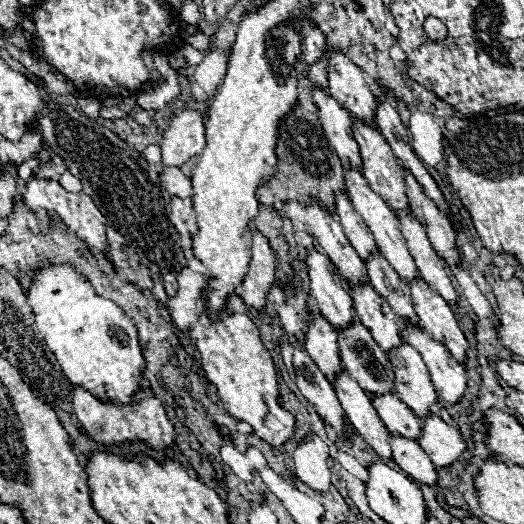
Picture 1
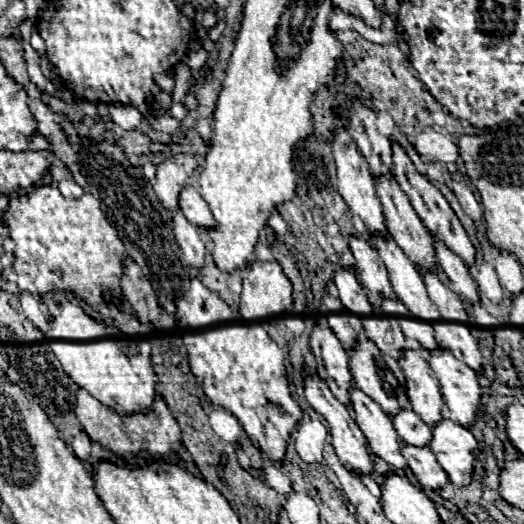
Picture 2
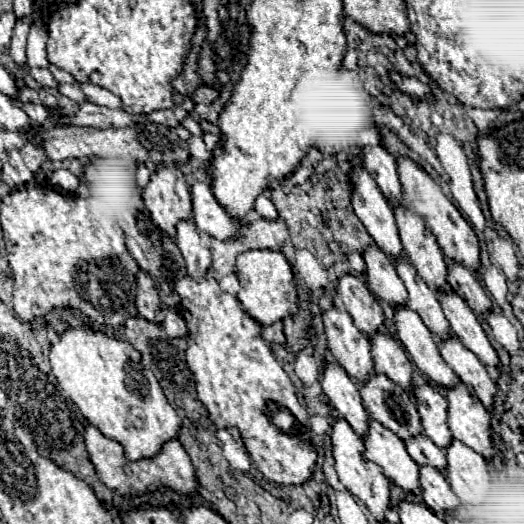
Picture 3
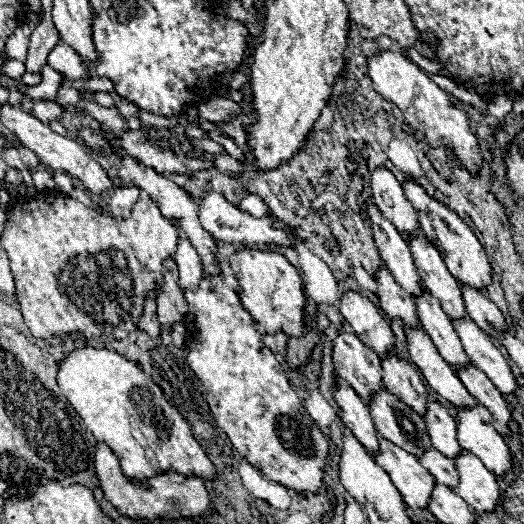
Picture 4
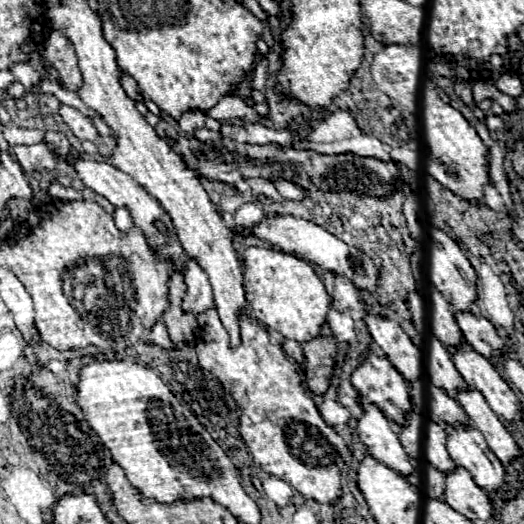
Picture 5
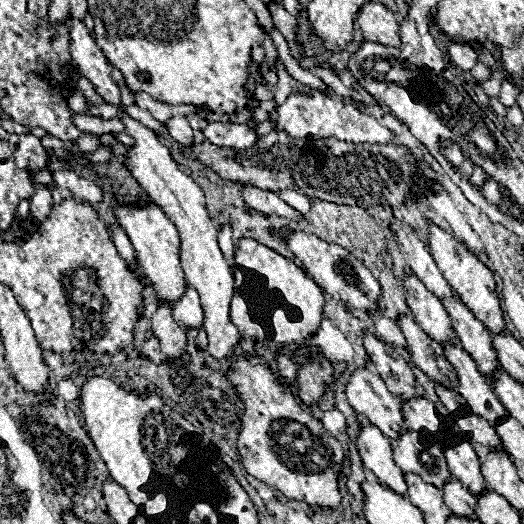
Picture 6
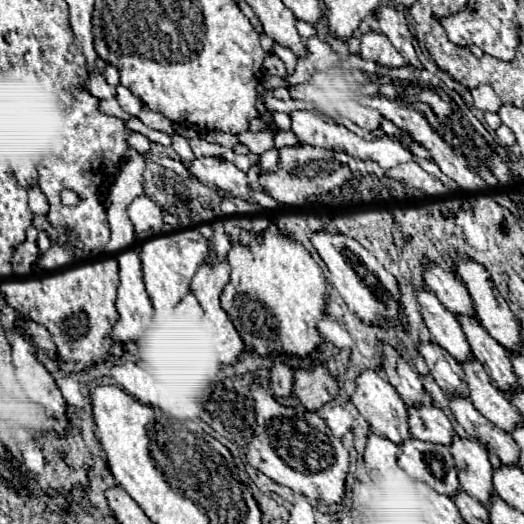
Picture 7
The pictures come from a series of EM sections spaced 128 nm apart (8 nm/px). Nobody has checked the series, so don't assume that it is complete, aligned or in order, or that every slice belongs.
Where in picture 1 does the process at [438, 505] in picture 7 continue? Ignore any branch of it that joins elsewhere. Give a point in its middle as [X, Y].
[359, 409]

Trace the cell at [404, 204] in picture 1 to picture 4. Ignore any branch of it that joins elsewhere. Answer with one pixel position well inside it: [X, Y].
[436, 279]

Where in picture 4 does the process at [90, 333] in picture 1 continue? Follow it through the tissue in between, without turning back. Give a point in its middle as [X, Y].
[121, 405]

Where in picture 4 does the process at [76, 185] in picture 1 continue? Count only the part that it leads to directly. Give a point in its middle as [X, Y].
[64, 183]

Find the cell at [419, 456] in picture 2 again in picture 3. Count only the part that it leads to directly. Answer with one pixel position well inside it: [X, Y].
[437, 493]

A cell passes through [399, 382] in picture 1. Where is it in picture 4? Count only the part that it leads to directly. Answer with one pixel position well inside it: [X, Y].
[442, 428]

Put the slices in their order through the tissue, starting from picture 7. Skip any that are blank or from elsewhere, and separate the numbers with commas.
7, 6, 5, 4, 3, 2, 1

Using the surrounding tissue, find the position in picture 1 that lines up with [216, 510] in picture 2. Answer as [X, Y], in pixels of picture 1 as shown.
[217, 519]

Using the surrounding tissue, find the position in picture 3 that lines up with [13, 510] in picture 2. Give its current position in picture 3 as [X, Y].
[14, 522]

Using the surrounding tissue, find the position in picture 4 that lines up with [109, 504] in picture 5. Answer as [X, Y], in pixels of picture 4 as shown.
[100, 503]

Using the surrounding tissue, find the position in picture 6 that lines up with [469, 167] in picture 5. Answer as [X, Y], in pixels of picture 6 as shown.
[489, 169]

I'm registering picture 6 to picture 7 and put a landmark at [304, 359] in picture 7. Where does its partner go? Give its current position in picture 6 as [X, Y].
[306, 373]

